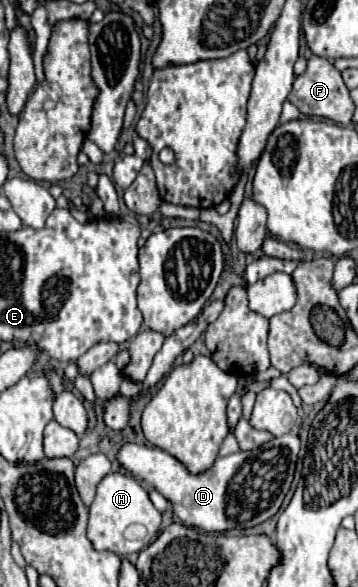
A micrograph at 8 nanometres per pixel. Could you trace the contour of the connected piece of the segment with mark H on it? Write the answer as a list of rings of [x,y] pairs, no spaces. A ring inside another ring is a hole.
[[[115,472],[115,474],[107,474],[99,482],[97,496],[89,508],[89,528],[87,528],[87,538],[95,550],[107,550],[117,556],[139,552],[157,536],[159,526],[161,526],[161,512],[151,504],[147,490],[133,476]],[[129,524],[145,526],[147,536],[143,540],[127,540],[125,530]]]

